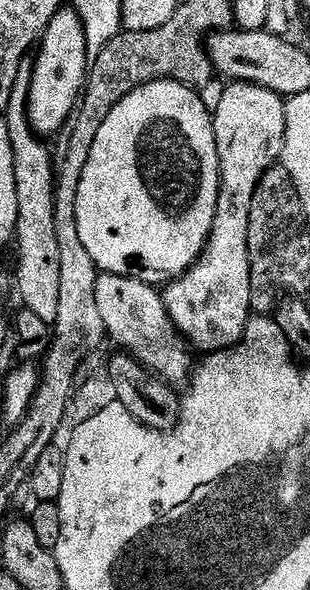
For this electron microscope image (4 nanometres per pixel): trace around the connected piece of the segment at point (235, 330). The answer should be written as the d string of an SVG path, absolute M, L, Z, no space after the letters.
M230 82L224 87L224 98L213 112L214 133L218 147L218 205L216 218L204 250L189 270L177 280L165 285L162 300L176 331L199 353L209 354L233 348L242 341L248 322L252 319L252 278L250 277L250 255L248 254L248 217L252 214L252 197L260 178L282 159L282 147L286 141L286 100L272 90L255 84Z

